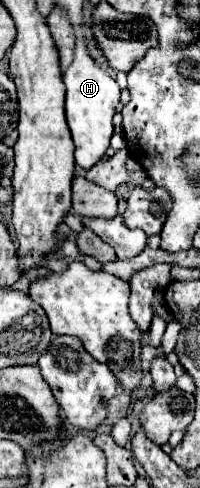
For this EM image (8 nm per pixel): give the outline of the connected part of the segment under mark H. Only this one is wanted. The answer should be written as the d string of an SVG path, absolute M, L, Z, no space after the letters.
M76 41L76 55L72 65L64 73L64 83L66 83L66 121L76 145L74 153L76 165L88 171L102 159L102 155L110 147L110 137L114 133L112 117L120 103L120 87L114 81L114 77L110 77L94 63L94 59L88 55L86 47L80 41Z

